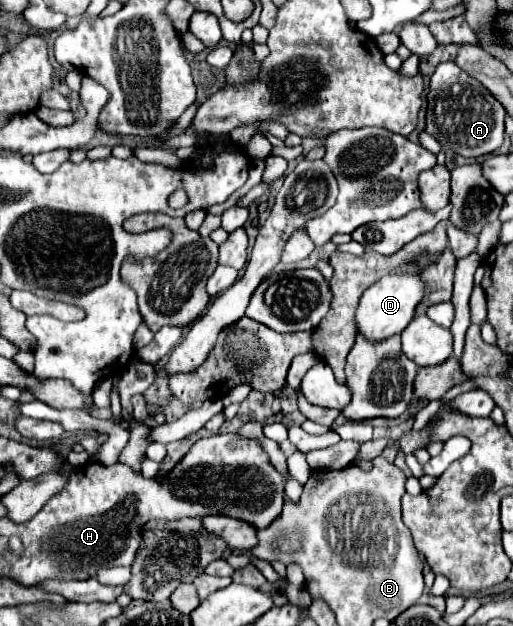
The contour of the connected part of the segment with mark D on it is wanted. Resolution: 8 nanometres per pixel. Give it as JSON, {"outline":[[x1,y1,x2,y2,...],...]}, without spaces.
{"outline":[[390,274,382,280,378,280,374,286,370,286,358,304,356,310,356,330,362,334,368,342,382,342,394,334,400,334,412,320,414,308,424,296,424,282,420,276,412,274]]}

